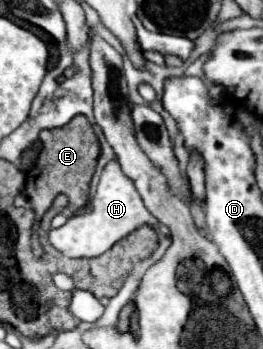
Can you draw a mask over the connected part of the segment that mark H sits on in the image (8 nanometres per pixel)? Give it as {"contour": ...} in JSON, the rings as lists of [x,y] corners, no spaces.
{"contour":[[[111,159],[103,167],[101,181],[97,185],[97,193],[89,201],[89,207],[91,209],[87,213],[83,213],[83,215],[79,215],[75,219],[69,219],[63,227],[51,229],[47,233],[49,243],[57,251],[61,251],[65,257],[73,257],[73,259],[79,259],[79,257],[99,257],[105,251],[109,251],[119,239],[127,237],[129,233],[133,233],[141,225],[155,225],[155,227],[159,227],[159,231],[165,237],[169,237],[169,229],[163,223],[159,223],[147,211],[147,207],[141,201],[141,195],[135,189],[135,183],[121,171],[121,165],[119,165],[117,159]]]}

